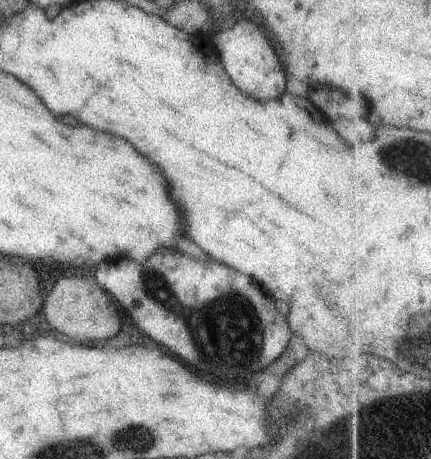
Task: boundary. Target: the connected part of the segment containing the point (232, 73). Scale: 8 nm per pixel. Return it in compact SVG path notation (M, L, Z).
M242 18L231 28L223 29L223 32L210 36L213 48L219 56L219 62L223 70L227 72L229 80L239 88L243 94L255 98L255 100L273 100L283 94L285 88L285 70L281 70L278 56L273 54L273 48L269 46L265 34L257 28L249 19Z

